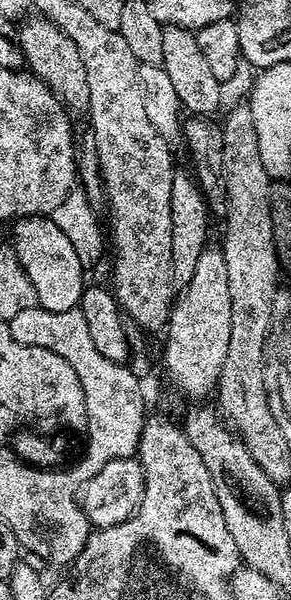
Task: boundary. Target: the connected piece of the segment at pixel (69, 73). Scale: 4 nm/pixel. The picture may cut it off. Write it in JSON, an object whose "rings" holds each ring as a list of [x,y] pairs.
{"rings":[[[43,16],[25,17],[19,23],[18,37],[27,69],[44,81],[51,97],[58,99],[69,115],[87,115],[90,104],[90,88],[86,68],[82,64],[82,56],[74,44],[74,40],[70,40],[70,36],[66,36],[66,32],[61,26],[56,26],[50,19]]]}

